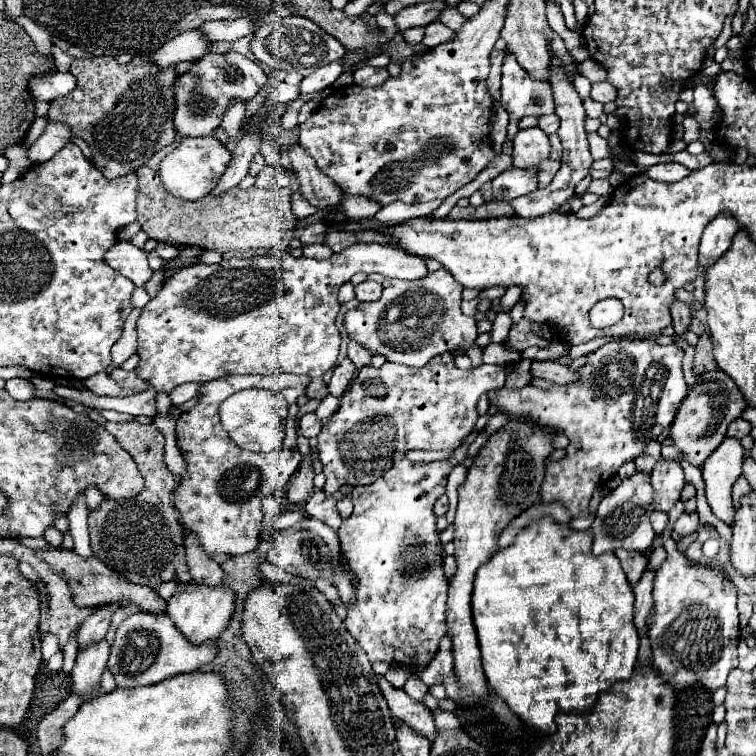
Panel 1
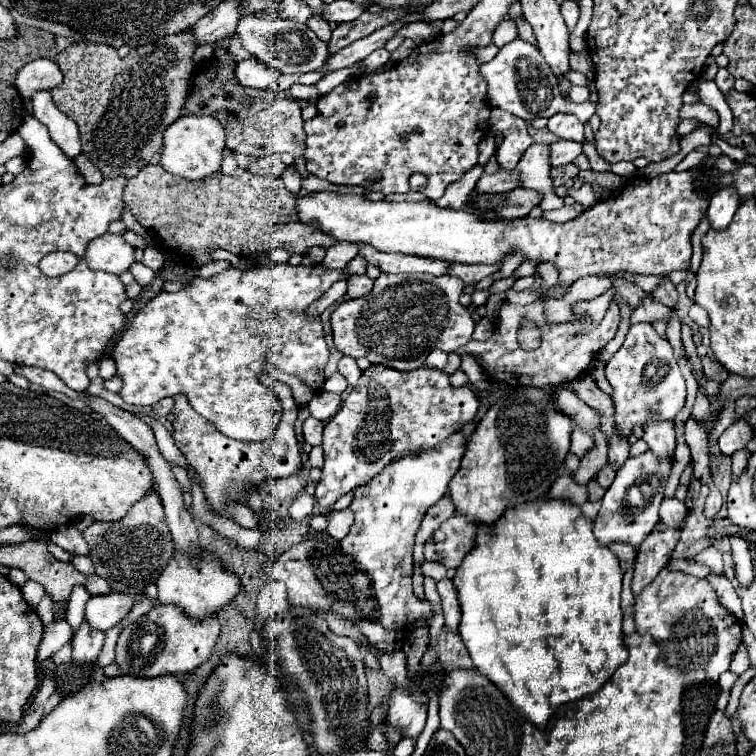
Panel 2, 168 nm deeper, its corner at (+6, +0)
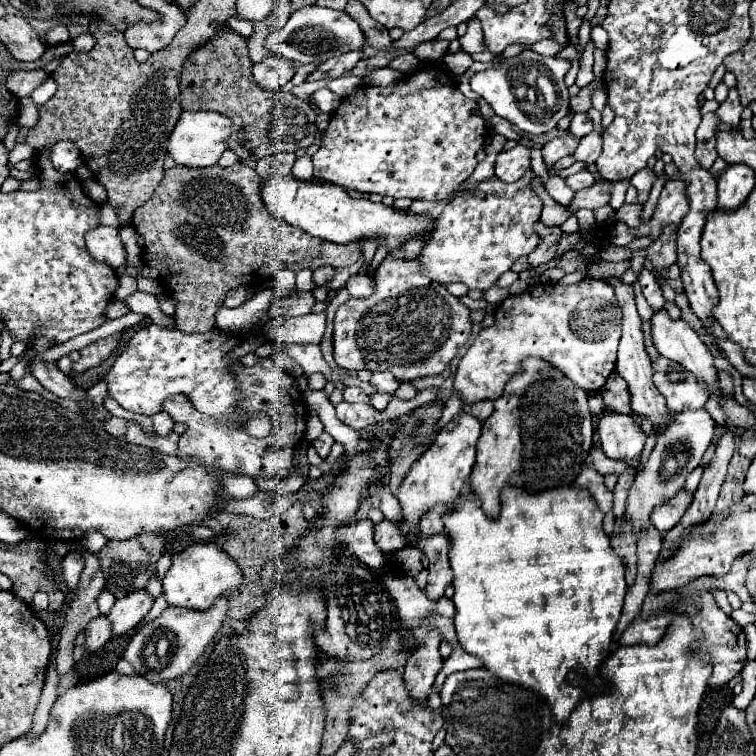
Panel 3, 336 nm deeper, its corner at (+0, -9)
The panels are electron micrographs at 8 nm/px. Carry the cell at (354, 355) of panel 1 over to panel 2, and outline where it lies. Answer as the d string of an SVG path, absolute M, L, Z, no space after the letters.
M343 356L343 358L339 360L339 372L347 378L349 386L355 386L357 380L359 380L359 376L361 376L361 370L359 370L357 362L355 362L351 356Z

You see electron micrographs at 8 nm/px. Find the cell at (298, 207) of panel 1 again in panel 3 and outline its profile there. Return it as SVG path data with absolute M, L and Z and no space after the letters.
M303 155L295 161L293 169L291 169L291 175L297 177L297 179L303 179L303 181L309 181L313 179L313 161L309 155Z

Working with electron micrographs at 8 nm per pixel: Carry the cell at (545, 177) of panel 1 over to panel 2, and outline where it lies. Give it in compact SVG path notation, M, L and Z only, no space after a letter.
M557 140L557 142L553 142L553 144L551 144L549 164L551 164L551 168L565 166L565 164L573 162L581 152L583 152L581 144L571 142L571 140Z

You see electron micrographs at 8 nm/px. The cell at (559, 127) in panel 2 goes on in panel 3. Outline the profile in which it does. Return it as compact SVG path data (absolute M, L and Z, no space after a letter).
M575 113L575 117L573 117L573 123L571 123L571 127L569 127L569 135L577 135L577 137L583 137L583 135L587 135L587 133L591 133L593 131L593 121L589 119L589 115L587 113Z

